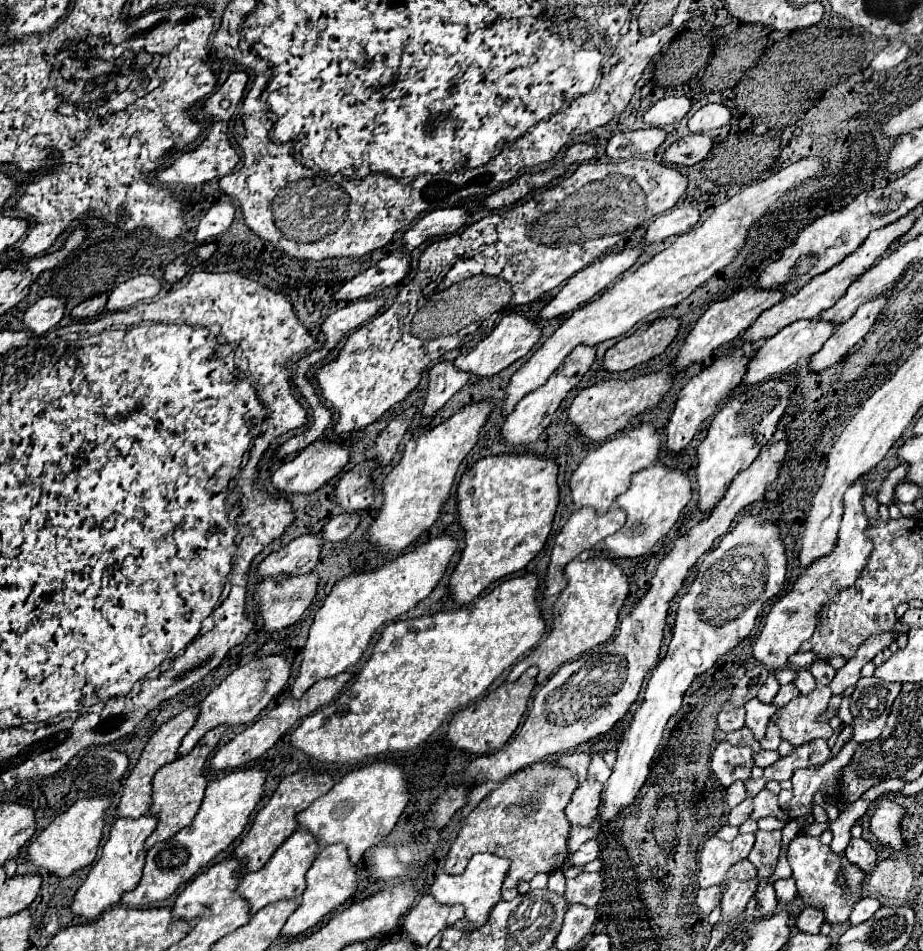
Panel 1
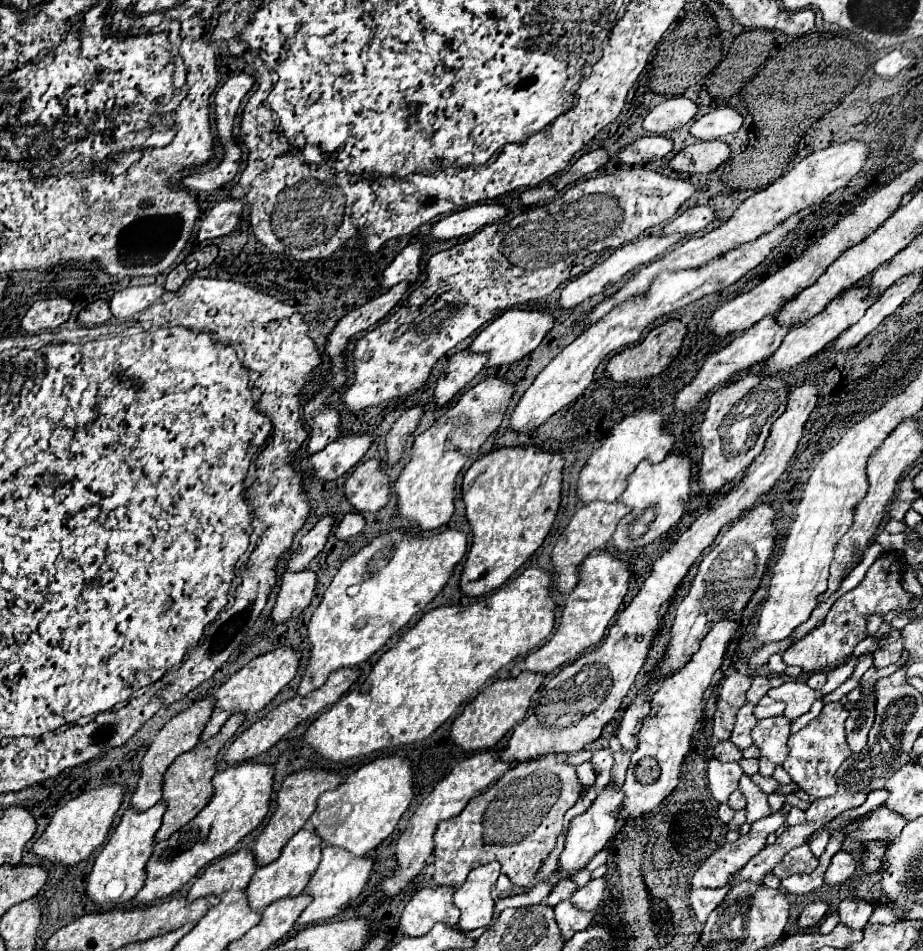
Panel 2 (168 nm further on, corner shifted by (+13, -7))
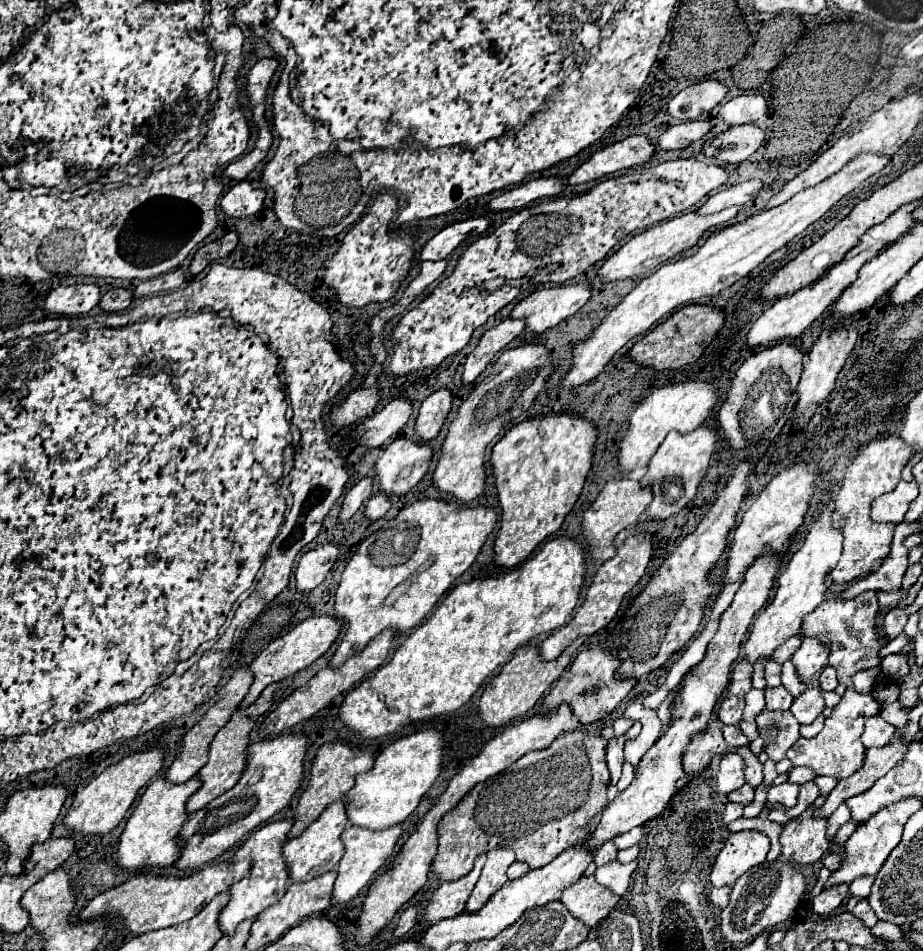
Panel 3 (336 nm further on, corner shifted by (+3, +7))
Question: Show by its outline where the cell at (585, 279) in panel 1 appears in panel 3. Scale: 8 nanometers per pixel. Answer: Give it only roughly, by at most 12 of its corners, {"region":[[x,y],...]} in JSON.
{"region":[[740,206],[690,212],[636,234],[598,270],[600,280],[644,276],[726,226]]}

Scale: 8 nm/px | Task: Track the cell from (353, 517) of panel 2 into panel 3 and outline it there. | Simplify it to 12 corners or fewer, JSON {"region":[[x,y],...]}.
{"region":[[376,494],[366,502],[364,514],[380,518],[392,506],[390,496]]}

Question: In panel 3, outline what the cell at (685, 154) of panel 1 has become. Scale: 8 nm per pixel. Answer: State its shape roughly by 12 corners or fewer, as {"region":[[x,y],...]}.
{"region":[[754,124],[732,126],[704,146],[722,164],[748,160],[764,144]]}

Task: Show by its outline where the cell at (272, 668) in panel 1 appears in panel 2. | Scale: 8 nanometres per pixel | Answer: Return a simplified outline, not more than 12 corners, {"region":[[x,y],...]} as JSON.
{"region":[[276,648],[214,694],[200,742],[232,714],[258,714],[296,676],[300,654]]}

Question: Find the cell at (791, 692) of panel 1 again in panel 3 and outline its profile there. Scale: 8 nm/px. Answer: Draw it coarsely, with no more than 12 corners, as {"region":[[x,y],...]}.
{"region":[[784,686],[766,688],[768,710],[788,710],[794,700]]}

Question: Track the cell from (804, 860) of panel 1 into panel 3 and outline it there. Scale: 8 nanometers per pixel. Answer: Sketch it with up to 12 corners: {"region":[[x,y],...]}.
{"region":[[810,804],[782,826],[782,856],[818,862],[830,848],[828,818]]}

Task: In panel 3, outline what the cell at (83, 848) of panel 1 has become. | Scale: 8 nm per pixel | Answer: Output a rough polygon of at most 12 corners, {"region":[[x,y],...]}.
{"region":[[166,752],[108,766],[74,796],[64,824],[96,836],[114,830]]}

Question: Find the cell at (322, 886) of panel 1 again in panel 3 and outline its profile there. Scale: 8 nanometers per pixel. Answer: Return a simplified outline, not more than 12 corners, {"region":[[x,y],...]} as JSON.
{"region":[[402,824],[348,826],[334,904],[348,902],[388,864]]}

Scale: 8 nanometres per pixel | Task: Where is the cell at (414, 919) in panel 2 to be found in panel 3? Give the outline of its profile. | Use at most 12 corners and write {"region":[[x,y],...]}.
{"region":[[486,854],[468,876],[444,882],[426,906],[426,918],[440,922],[464,912]]}

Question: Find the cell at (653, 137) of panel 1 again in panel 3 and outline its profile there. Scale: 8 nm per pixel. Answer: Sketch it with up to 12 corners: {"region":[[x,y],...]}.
{"region":[[708,120],[682,122],[668,128],[660,150],[682,150],[704,138],[712,124]]}

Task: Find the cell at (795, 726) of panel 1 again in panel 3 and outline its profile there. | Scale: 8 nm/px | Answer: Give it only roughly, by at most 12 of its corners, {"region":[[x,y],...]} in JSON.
{"region":[[790,710],[756,716],[764,752],[774,762],[800,738]]}

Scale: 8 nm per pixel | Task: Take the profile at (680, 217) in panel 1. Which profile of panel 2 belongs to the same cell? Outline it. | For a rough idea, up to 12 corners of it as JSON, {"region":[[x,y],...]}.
{"region":[[694,206],[668,222],[662,234],[694,234],[716,218],[708,206]]}

